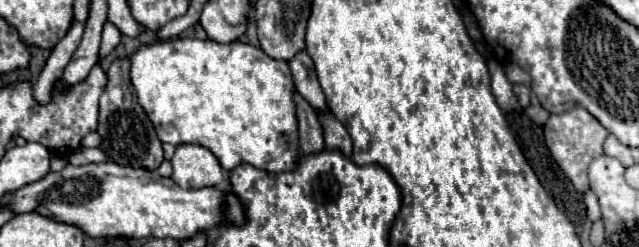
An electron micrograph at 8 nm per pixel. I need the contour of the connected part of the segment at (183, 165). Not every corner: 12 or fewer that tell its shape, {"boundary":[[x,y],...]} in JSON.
{"boundary":[[179,145],[171,179],[181,189],[217,187],[225,173],[201,145]]}

